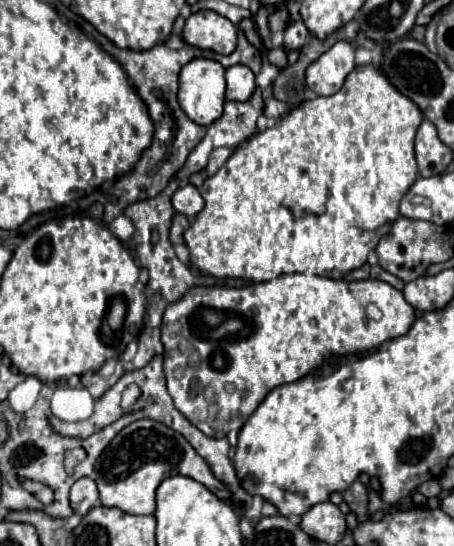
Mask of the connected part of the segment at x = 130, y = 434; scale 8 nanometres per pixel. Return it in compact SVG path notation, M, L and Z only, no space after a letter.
M140 419L124 427L96 461L96 485L100 503L104 507L118 507L130 515L152 515L156 511L156 489L166 477L186 475L210 489L218 499L228 501L230 493L224 483L212 477L208 463L194 451L194 447L174 429L152 421Z

